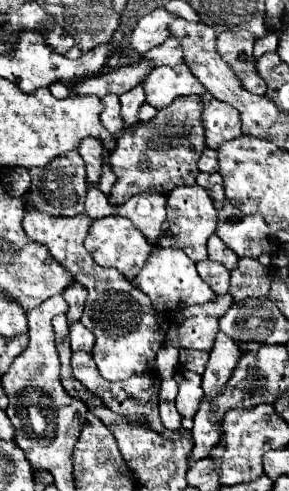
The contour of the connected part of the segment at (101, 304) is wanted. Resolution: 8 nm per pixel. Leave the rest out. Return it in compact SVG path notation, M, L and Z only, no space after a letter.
M27 208L23 228L31 240L47 246L51 256L61 262L89 292L81 324L87 326L97 338L91 354L103 378L127 380L131 376L151 374L155 354L165 342L169 324L165 318L161 318L161 314L153 308L151 300L141 290L125 280L115 268L103 268L91 258L91 254L87 254L83 240L87 236L87 230L91 228L91 218L87 218L85 214L75 218L51 218L43 212Z

